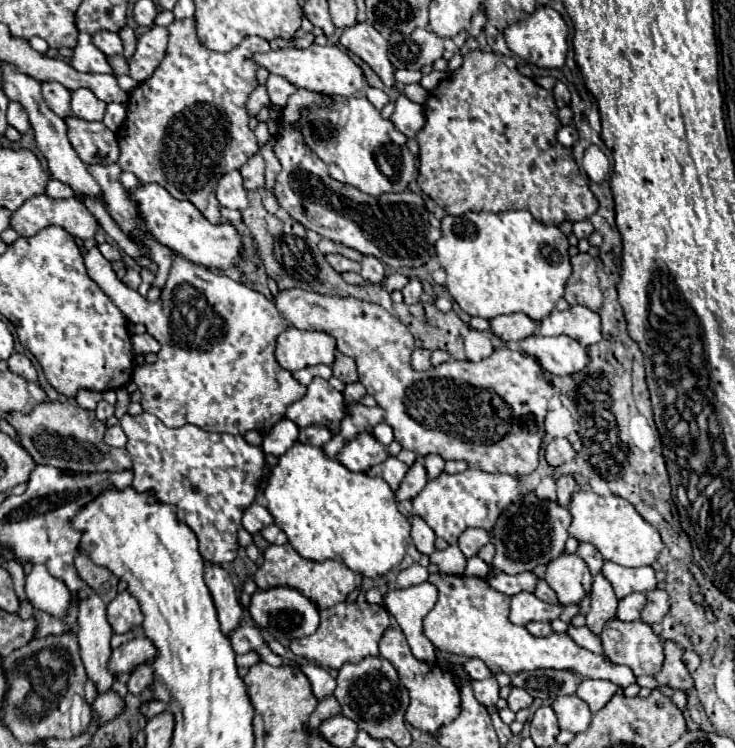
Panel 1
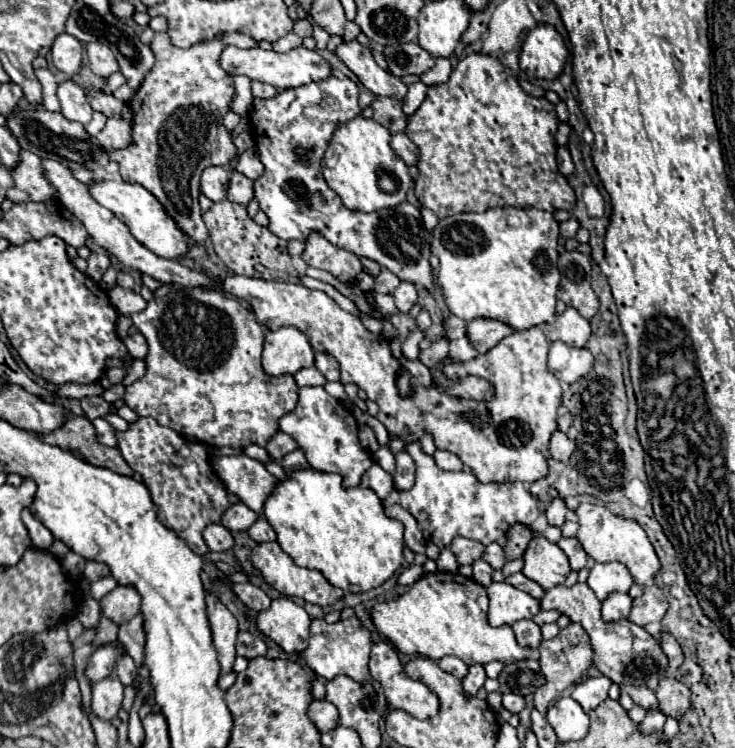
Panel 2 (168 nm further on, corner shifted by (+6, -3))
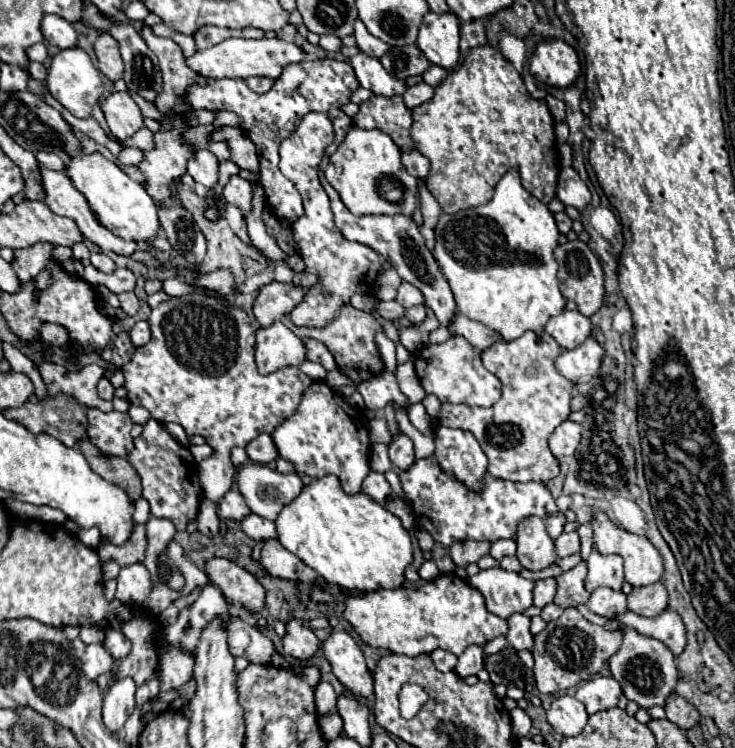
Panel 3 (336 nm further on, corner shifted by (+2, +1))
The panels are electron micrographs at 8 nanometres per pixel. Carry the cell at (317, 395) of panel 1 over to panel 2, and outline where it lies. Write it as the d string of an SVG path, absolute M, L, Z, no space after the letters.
M314 386L314 388L300 388L300 398L296 408L280 418L280 430L288 436L294 438L294 442L298 444L298 448L304 450L304 456L310 464L310 468L318 470L318 472L334 472L342 476L342 486L350 488L350 486L358 486L362 474L372 466L372 456L368 450L362 448L360 440L358 440L358 424L354 422L354 414L344 408L344 404L340 404L338 400L334 400L322 386Z

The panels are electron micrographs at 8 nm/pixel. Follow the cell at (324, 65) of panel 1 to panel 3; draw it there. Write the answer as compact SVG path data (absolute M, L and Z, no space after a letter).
M228 38L214 48L198 50L186 62L194 72L206 78L250 78L250 76L266 76L266 78L280 78L282 70L288 64L302 62L304 50L300 46L284 42L280 38L262 38L262 40L246 40L246 38Z

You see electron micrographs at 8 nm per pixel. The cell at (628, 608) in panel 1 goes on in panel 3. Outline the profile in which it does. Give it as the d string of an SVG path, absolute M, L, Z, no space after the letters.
M596 588L590 596L588 608L604 618L614 618L626 612L626 594L612 588Z

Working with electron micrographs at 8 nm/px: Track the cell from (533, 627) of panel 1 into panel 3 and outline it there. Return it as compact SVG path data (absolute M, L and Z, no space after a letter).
M514 614L508 620L508 642L516 650L532 650L534 636L530 632L530 618L524 614Z

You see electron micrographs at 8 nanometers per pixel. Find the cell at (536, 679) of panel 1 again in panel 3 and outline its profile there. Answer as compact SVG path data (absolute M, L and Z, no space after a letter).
M508 646L498 654L490 656L488 660L484 658L484 666L494 684L520 688L520 680L524 684L534 682L534 656L528 650L518 652L512 646Z

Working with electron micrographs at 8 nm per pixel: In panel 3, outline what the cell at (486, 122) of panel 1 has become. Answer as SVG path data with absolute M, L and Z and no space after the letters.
M472 48L462 64L450 70L446 80L440 82L434 98L412 110L412 120L414 124L410 128L410 136L418 152L422 152L430 160L426 186L442 206L442 212L454 214L458 210L486 204L494 196L498 180L512 168L518 168L522 186L534 198L544 204L556 198L560 156L554 136L554 116L550 114L546 100L536 100L528 94L522 76L496 48Z

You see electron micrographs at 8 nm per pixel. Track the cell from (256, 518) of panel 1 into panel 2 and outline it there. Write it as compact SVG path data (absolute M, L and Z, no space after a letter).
M236 502L230 508L226 508L226 512L222 512L222 526L226 526L232 532L248 530L256 520L258 520L258 514L252 512L242 502Z

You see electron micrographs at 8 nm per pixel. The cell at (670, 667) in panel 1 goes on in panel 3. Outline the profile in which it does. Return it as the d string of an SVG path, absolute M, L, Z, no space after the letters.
M676 692L668 696L664 710L666 710L666 718L670 722L678 724L682 730L692 728L700 720L700 714L698 714L696 706L690 700L686 700L684 696L678 696Z

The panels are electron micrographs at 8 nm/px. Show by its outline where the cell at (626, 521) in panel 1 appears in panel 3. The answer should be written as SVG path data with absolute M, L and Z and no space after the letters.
M598 510L594 514L590 526L594 530L594 546L598 548L600 554L620 554L624 558L626 582L630 582L632 586L648 586L648 584L654 584L654 582L658 582L662 578L664 560L662 560L658 548L646 536L638 536L638 534L632 534L632 532L624 530L622 526L612 522L608 518L608 514L602 512L602 510Z

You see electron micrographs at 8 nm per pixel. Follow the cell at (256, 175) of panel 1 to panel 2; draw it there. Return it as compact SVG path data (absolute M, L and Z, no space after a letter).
M232 172L232 176L230 176L230 184L228 184L228 194L226 194L226 198L230 200L230 202L234 202L234 204L242 204L242 206L246 206L252 198L254 198L254 182L252 180L248 180L246 176L242 176L240 172Z

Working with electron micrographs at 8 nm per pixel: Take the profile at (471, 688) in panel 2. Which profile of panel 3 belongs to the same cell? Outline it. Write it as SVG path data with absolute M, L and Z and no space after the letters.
M470 646L470 648L466 648L466 652L458 656L456 672L458 672L462 678L466 678L466 676L476 676L480 670L484 670L482 648L480 648L480 646Z

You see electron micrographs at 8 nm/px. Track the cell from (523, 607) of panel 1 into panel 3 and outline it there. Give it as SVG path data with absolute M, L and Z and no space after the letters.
M502 568L482 570L480 574L468 578L474 588L478 588L486 598L488 612L510 618L516 612L524 612L532 606L534 582L522 578L516 572Z

